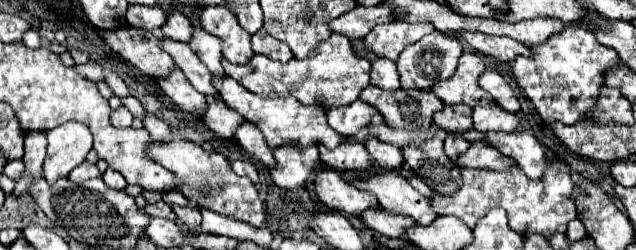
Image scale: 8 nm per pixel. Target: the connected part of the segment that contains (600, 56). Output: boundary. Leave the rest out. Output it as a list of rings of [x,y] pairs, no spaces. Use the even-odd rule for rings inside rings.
[[[566,25],[564,31],[554,33],[544,43],[530,45],[528,49],[532,55],[516,57],[512,71],[518,85],[524,89],[546,123],[576,123],[588,115],[594,107],[596,91],[604,83],[604,69],[610,69],[620,61],[620,57],[616,57],[610,47],[604,47],[596,41],[592,31],[578,25]]]

